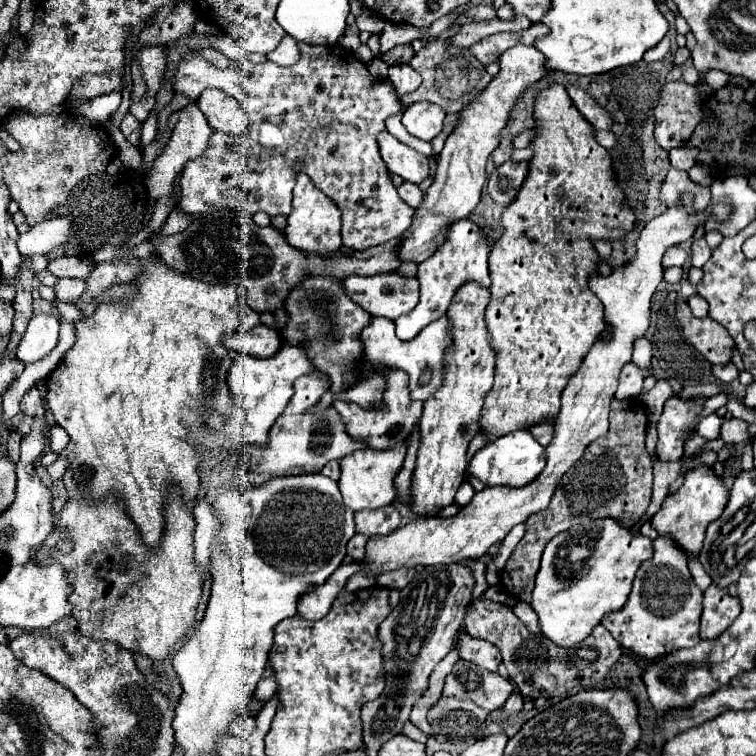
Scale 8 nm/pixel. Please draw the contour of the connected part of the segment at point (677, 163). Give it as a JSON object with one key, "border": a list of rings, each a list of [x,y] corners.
{"border":[[[677,147],[669,151],[669,161],[675,169],[683,169],[689,171],[695,165],[695,157],[697,157],[697,149],[687,149],[687,147]]]}

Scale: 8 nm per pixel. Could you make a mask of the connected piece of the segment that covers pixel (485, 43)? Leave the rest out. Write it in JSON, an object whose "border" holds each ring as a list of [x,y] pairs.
{"border":[[[531,25],[529,29],[525,31],[519,31],[519,33],[497,33],[497,35],[491,35],[491,37],[485,37],[481,41],[477,41],[475,45],[471,45],[471,53],[477,57],[477,61],[481,61],[483,65],[489,65],[493,61],[497,61],[497,57],[513,47],[513,45],[533,45],[533,41],[541,35],[549,33],[543,25]]]}

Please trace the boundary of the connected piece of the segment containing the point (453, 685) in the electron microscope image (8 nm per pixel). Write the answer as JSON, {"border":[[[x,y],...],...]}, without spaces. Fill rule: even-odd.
{"border":[[[459,659],[453,665],[453,671],[445,677],[445,685],[439,701],[427,713],[427,721],[433,729],[433,735],[443,743],[449,741],[451,737],[465,737],[465,735],[483,737],[485,717],[491,711],[503,707],[511,693],[513,693],[513,683],[509,679],[501,677],[499,673],[485,671],[473,665],[471,661]]]}

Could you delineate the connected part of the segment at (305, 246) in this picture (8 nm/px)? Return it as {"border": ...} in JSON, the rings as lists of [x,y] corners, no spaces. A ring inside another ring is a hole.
{"border":[[[299,173],[297,183],[293,189],[293,211],[287,217],[285,227],[287,241],[303,251],[309,253],[335,253],[341,247],[341,209],[321,191],[315,187],[309,175]]]}

